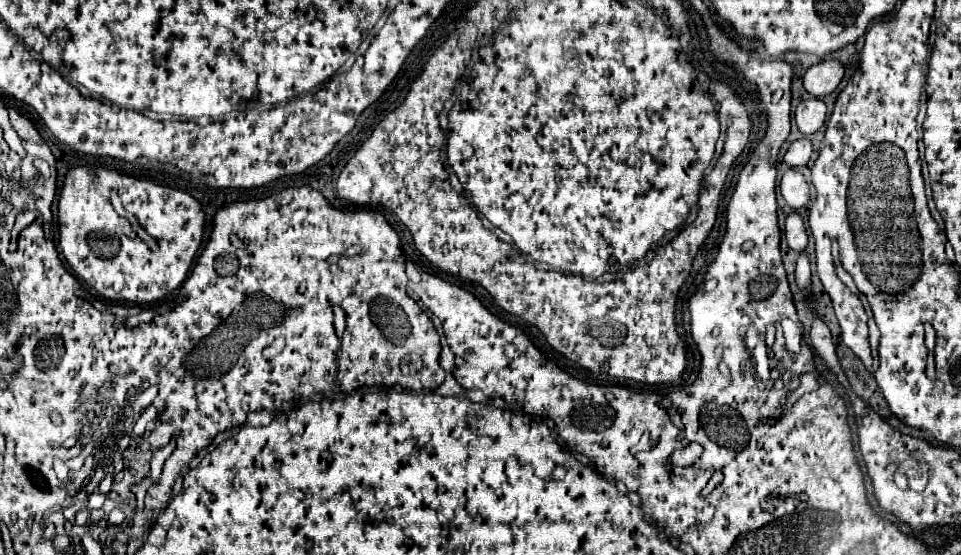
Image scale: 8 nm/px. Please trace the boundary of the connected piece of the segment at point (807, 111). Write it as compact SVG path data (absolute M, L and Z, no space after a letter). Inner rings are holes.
M817 98L801 101L795 111L795 123L801 133L805 135L815 133L825 123L825 103Z

